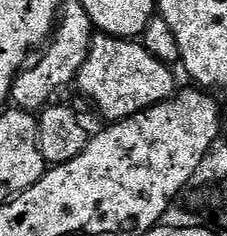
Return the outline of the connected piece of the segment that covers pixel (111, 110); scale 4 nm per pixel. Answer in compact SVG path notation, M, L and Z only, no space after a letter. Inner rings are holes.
M97 33L90 44L90 56L86 56L86 64L82 64L82 72L74 86L96 105L102 117L108 118L104 120L114 123L164 102L177 93L178 85L172 73L173 67L150 56L139 41Z

